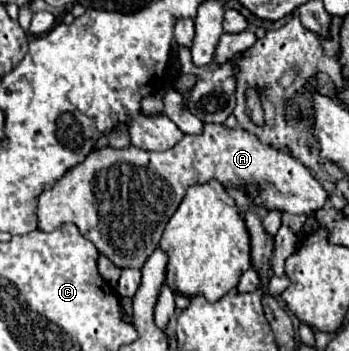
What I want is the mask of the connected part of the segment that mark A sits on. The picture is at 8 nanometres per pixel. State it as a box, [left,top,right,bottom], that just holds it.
[37,123,327,269]

